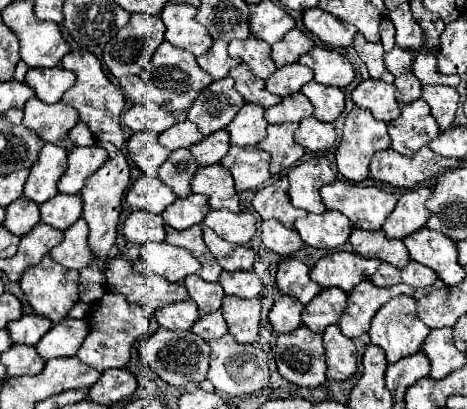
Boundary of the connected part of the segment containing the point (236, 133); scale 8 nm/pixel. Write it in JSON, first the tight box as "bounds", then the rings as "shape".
{"bounds":[226,103,266,145],"shape":[[[244,103],[232,123],[226,127],[232,145],[256,145],[266,137],[264,107],[254,103]]]}

